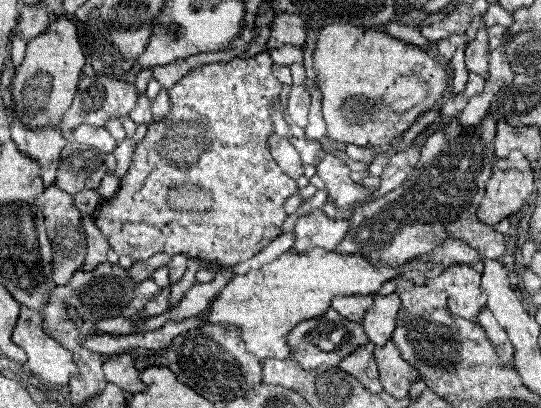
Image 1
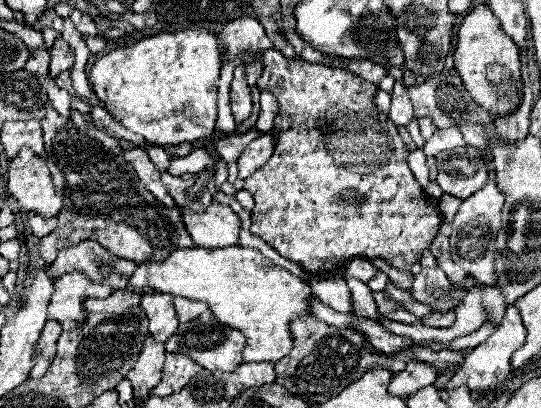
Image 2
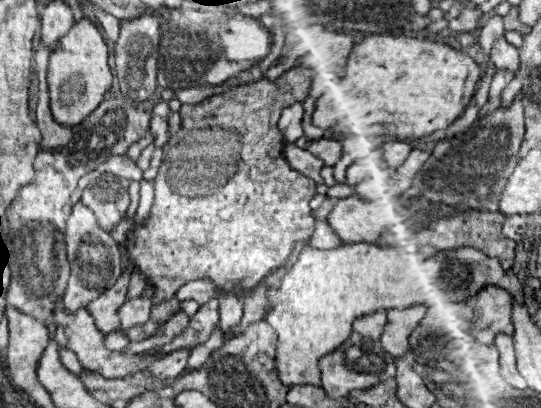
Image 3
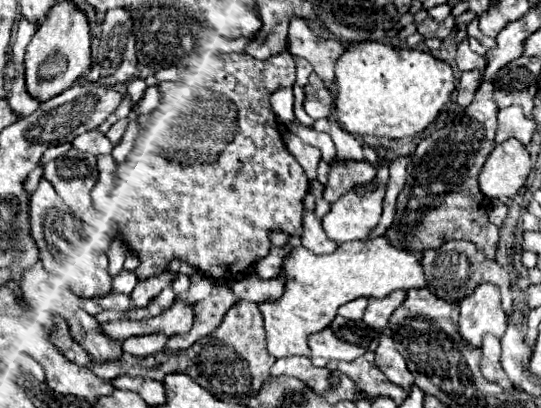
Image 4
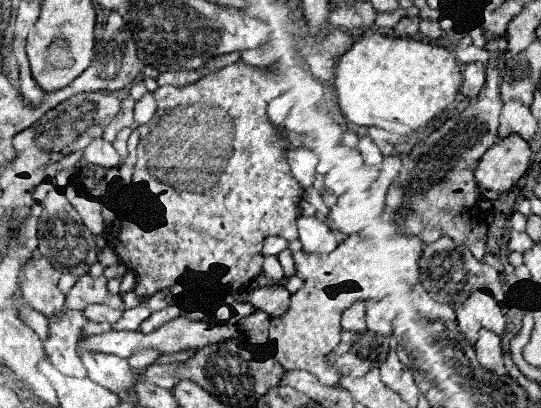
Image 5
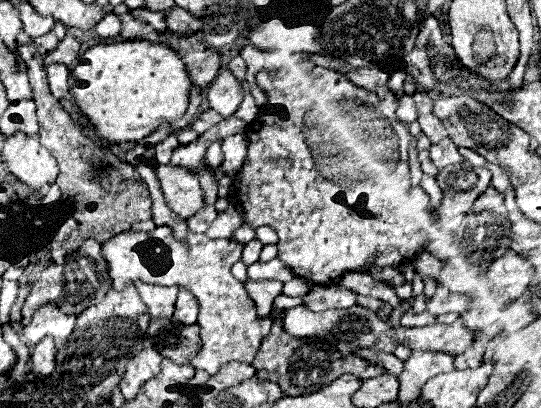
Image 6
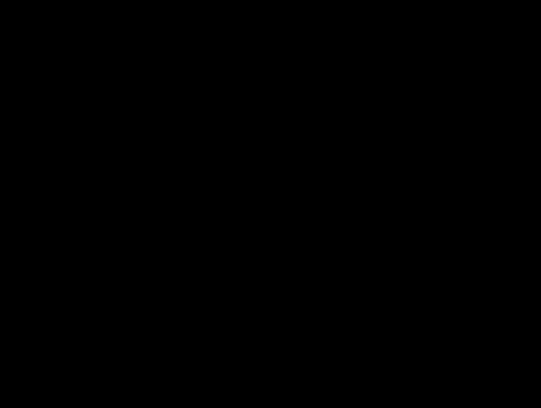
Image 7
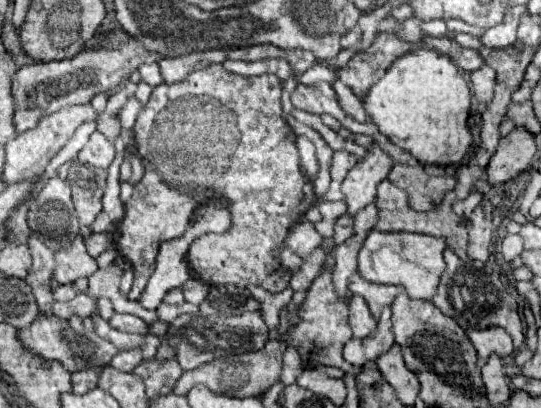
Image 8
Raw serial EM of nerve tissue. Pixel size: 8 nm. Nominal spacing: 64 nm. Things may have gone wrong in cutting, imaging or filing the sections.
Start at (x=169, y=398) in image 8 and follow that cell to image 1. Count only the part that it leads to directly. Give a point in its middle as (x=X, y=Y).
(x=119, y=369)

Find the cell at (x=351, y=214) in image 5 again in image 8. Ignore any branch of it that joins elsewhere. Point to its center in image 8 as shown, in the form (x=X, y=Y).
(x=361, y=185)

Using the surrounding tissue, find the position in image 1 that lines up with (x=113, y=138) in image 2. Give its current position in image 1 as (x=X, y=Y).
(x=427, y=138)

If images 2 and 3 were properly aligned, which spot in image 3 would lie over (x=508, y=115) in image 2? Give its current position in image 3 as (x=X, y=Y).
(x=60, y=137)

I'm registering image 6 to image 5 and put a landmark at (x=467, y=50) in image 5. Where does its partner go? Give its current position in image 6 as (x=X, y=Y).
(x=67, y=51)

